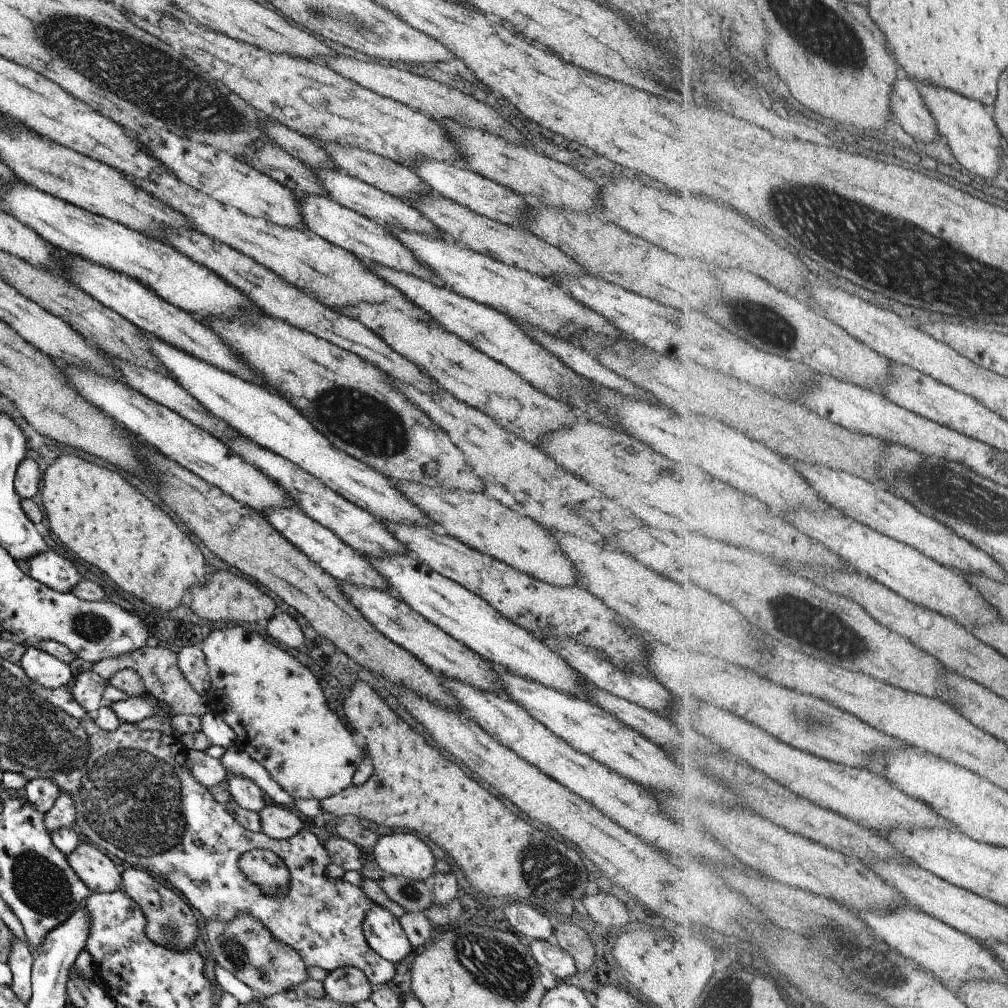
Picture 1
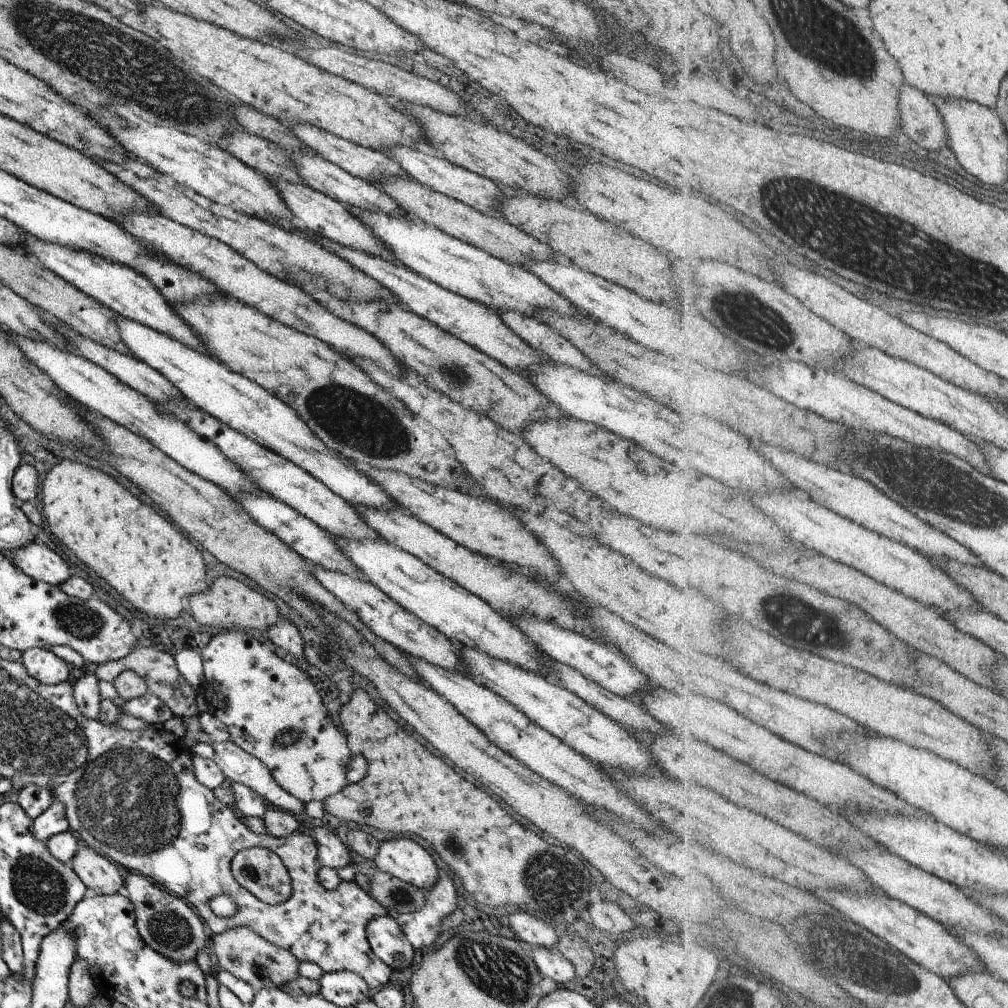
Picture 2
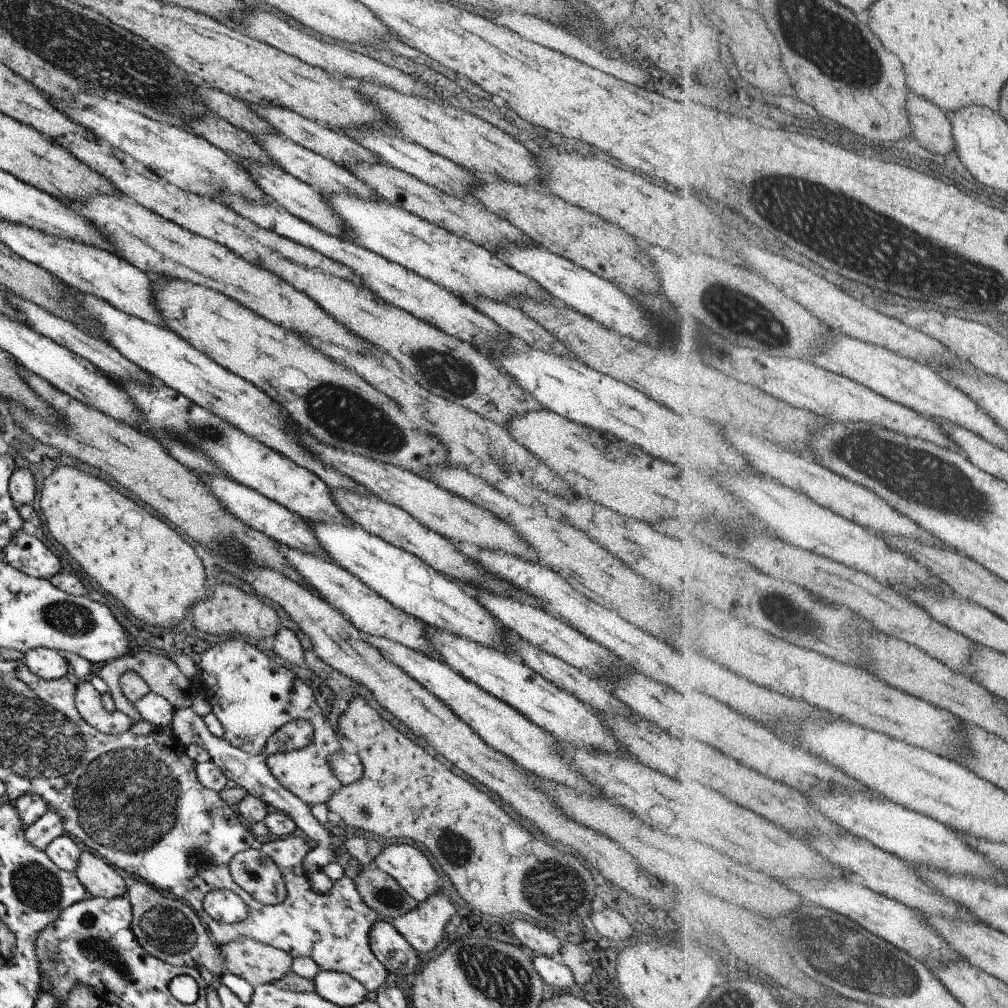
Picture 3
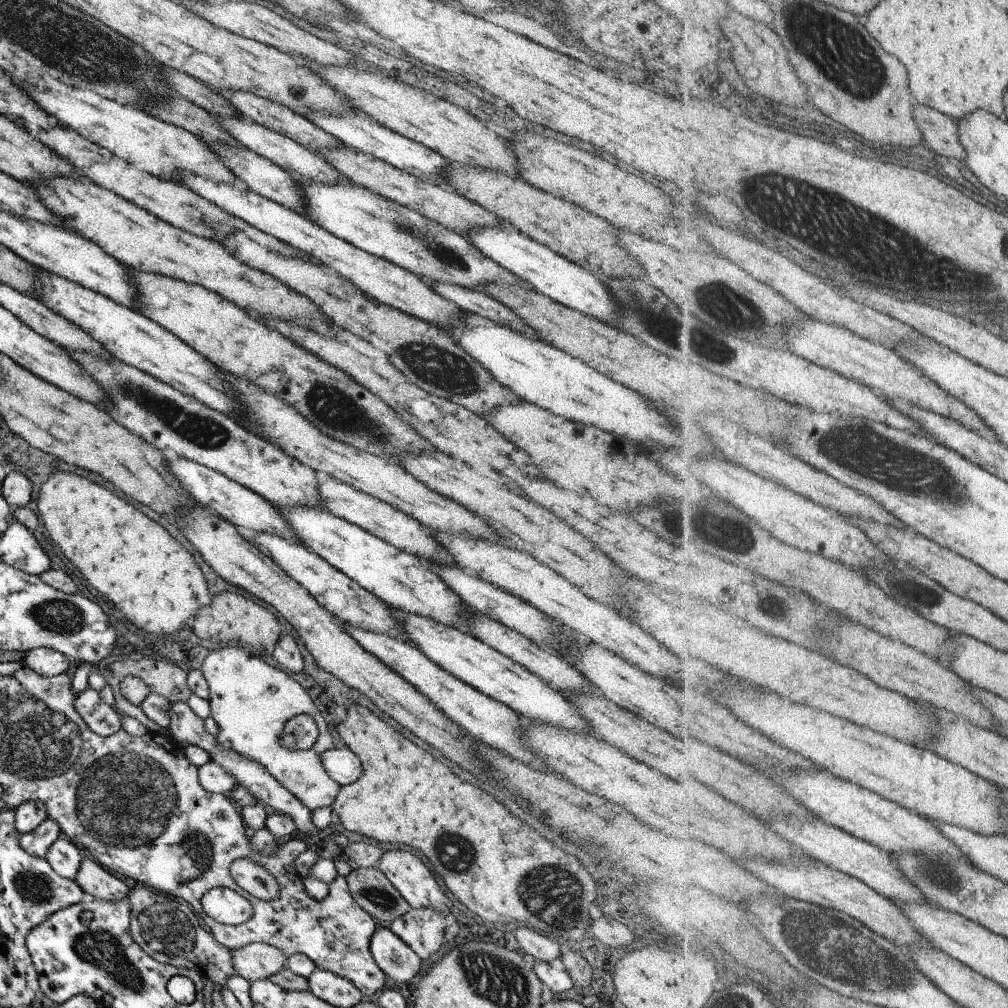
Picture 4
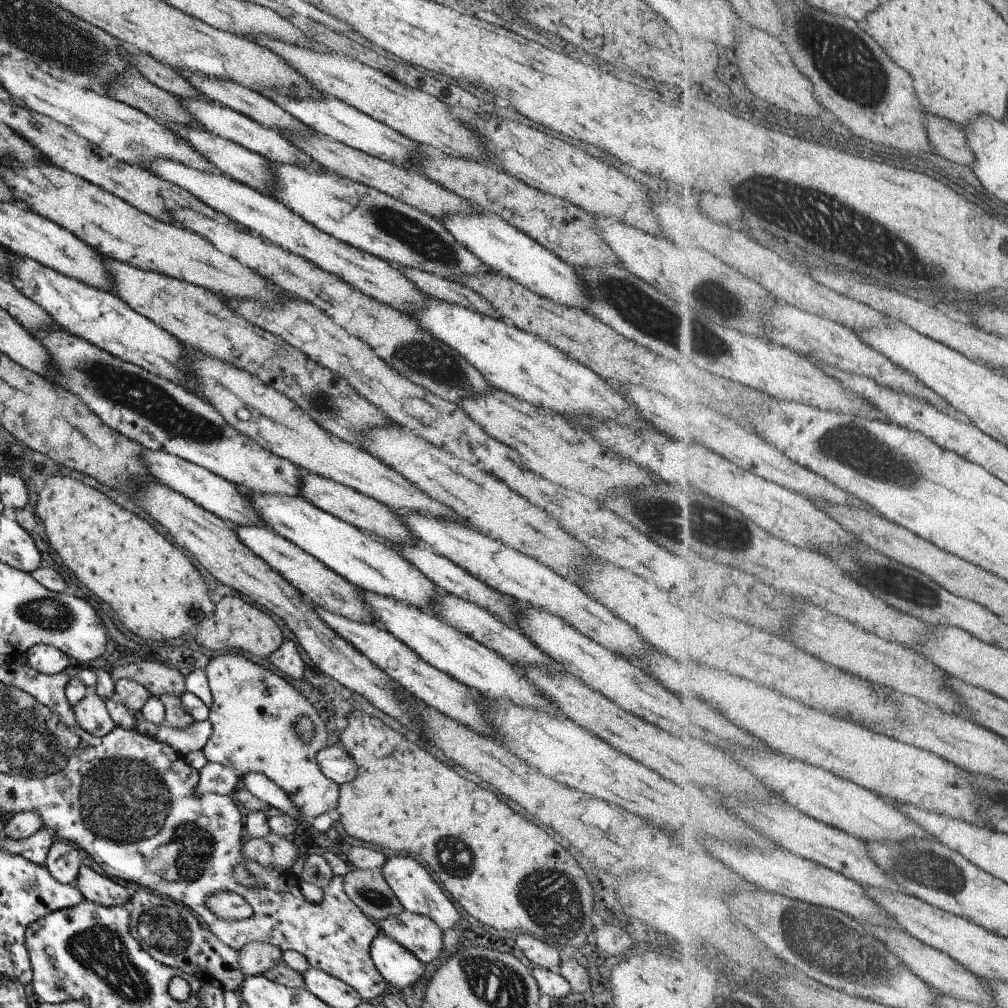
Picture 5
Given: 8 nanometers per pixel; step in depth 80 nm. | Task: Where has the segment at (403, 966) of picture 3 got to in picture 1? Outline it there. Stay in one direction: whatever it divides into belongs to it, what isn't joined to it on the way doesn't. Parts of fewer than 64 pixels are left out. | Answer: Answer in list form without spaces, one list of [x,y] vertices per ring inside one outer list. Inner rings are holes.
[[[376,903],[364,915],[362,930],[370,949],[390,963],[400,962],[412,950],[398,918]]]

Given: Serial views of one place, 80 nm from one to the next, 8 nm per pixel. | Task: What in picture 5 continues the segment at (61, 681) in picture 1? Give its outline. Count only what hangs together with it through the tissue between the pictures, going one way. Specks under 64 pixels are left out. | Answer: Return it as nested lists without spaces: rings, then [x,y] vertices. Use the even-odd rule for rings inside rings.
[[[35,644],[24,656],[27,666],[45,675],[58,674],[68,665],[68,657],[47,644]]]

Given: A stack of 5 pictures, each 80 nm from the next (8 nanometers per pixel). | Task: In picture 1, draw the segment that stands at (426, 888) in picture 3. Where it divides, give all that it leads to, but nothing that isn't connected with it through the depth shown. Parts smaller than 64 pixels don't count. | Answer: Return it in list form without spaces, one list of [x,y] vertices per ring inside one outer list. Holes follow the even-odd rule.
[[[395,832],[381,836],[372,847],[373,858],[383,874],[429,881],[434,857],[413,833]]]

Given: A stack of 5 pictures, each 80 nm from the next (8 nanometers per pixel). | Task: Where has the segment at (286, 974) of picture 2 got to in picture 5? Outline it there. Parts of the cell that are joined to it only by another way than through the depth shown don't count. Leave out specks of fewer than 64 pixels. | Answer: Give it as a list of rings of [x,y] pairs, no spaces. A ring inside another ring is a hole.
[[[249,942],[237,951],[243,977],[261,975],[281,961],[281,950],[268,943]]]

